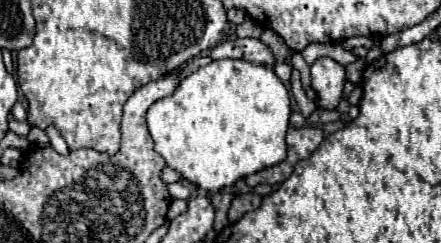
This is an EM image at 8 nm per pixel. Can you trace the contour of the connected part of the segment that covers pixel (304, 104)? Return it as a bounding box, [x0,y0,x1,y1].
[292,70,316,118]

